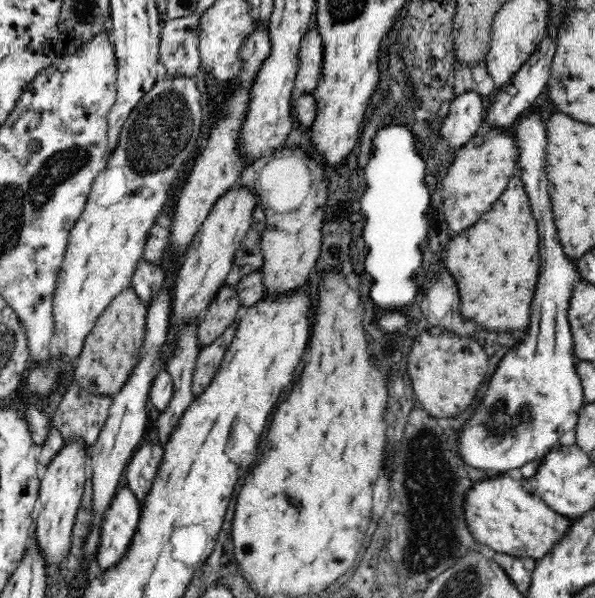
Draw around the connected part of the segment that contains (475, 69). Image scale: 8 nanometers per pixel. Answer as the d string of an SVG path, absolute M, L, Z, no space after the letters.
M480 60L478 64L458 63L455 72L455 83L453 86L453 96L460 96L464 92L477 92L480 96L488 96L492 94L497 84L488 74L487 66L484 60Z

